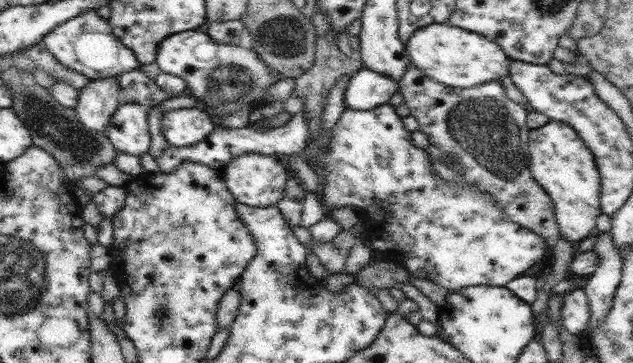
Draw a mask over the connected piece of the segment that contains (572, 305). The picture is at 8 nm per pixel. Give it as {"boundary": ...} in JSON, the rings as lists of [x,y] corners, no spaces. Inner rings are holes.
{"boundary":[[[582,287],[563,295],[561,323],[570,333],[579,334],[586,331],[590,316],[590,305]]]}

